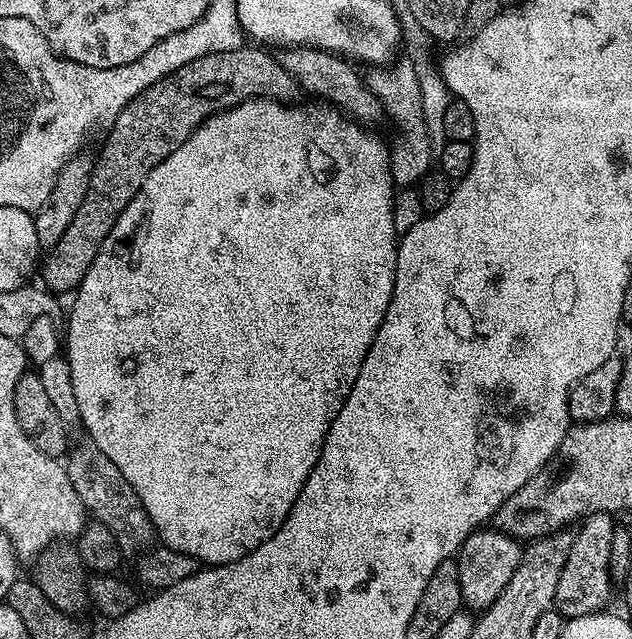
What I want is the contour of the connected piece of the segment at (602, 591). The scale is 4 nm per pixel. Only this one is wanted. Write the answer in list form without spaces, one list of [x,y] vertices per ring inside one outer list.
[[[610,513],[587,515],[581,526],[577,528],[579,531],[574,535],[568,561],[564,561],[564,569],[560,573],[560,585],[556,585],[554,598],[554,607],[558,614],[566,619],[601,612],[605,608],[602,606],[610,599],[610,583],[612,584],[610,554],[616,526],[614,519],[615,516]]]

